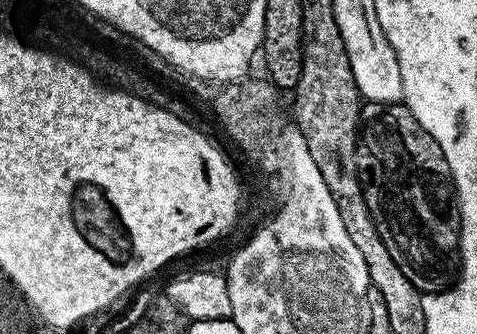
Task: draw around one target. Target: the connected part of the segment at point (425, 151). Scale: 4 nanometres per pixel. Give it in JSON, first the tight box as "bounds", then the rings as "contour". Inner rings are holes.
{"bounds":[356,102,461,294],"contour":[[[371,102],[361,110],[359,144],[360,148],[356,153],[357,177],[361,180],[361,187],[365,189],[365,198],[371,209],[371,218],[379,230],[387,250],[391,253],[391,258],[395,258],[399,270],[403,270],[403,274],[407,274],[407,278],[422,294],[440,292],[450,287],[456,281],[461,267],[461,209],[457,202],[457,187],[453,185],[451,166],[447,166],[447,158],[443,154],[443,150],[439,150],[439,142],[435,142],[435,138],[426,128],[419,126],[419,118],[415,118],[415,114],[411,114],[411,110],[405,103],[375,104]]]}

